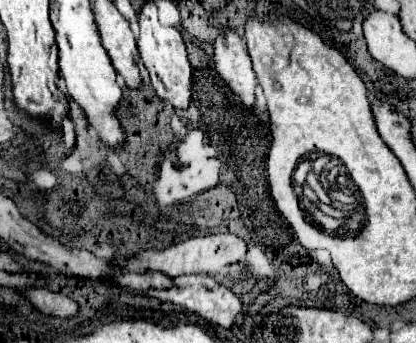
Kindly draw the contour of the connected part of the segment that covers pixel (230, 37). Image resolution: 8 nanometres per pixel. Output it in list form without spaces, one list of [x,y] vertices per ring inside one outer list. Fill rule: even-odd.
[[[226,29],[214,41],[214,61],[218,75],[230,85],[230,89],[240,97],[246,107],[254,105],[254,89],[256,89],[256,73],[252,71],[250,55],[244,47],[244,39]]]

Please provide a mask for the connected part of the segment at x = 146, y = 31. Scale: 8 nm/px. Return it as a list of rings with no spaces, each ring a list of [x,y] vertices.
[[[146,1],[138,15],[140,23],[140,37],[138,37],[138,51],[144,61],[144,67],[150,73],[150,81],[154,91],[160,99],[166,99],[174,109],[186,109],[192,95],[192,69],[188,63],[188,53],[182,41],[182,35],[176,27],[164,27],[158,21],[158,9],[152,1]]]

